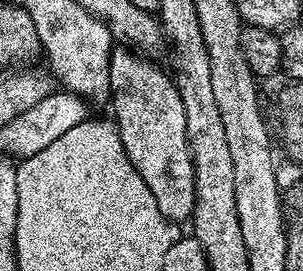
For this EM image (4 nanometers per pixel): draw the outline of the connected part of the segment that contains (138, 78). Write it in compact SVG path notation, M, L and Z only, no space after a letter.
M120 51L113 52L110 69L110 106L112 105L114 109L114 124L119 131L119 138L122 139L123 149L126 151L127 158L130 159L131 165L135 167L138 173L142 175L142 179L146 185L150 187L150 191L154 195L155 201L158 203L158 209L162 211L164 217L174 223L179 223L179 221L182 220L185 222L191 216L193 207L196 204L196 184L194 183L192 152L189 151L189 141L188 136L186 135L186 115L185 107L182 104L181 93L178 91L175 80L171 77L169 72L167 74L156 64L139 59L139 54L130 51L124 52L128 53L120 53Z

